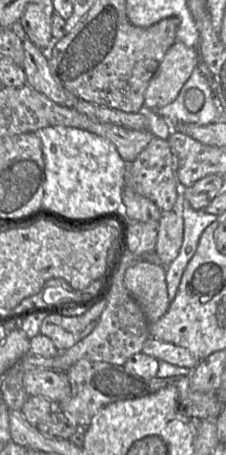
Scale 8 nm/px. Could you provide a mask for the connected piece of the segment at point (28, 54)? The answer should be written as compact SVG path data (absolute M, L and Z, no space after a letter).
M22 36L22 40L25 54L22 68L26 75L26 85L57 104L74 107L80 99L55 80L50 71L47 51L37 48L25 36Z

